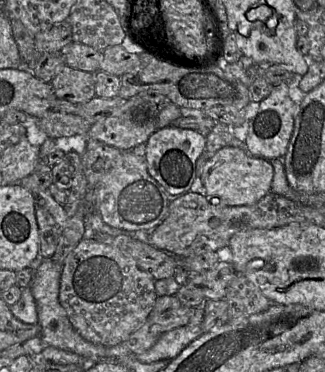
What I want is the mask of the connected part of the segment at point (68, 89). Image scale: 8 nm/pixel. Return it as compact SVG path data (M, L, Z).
M66 65L50 84L57 99L73 104L86 103L96 96L94 74L73 69Z

